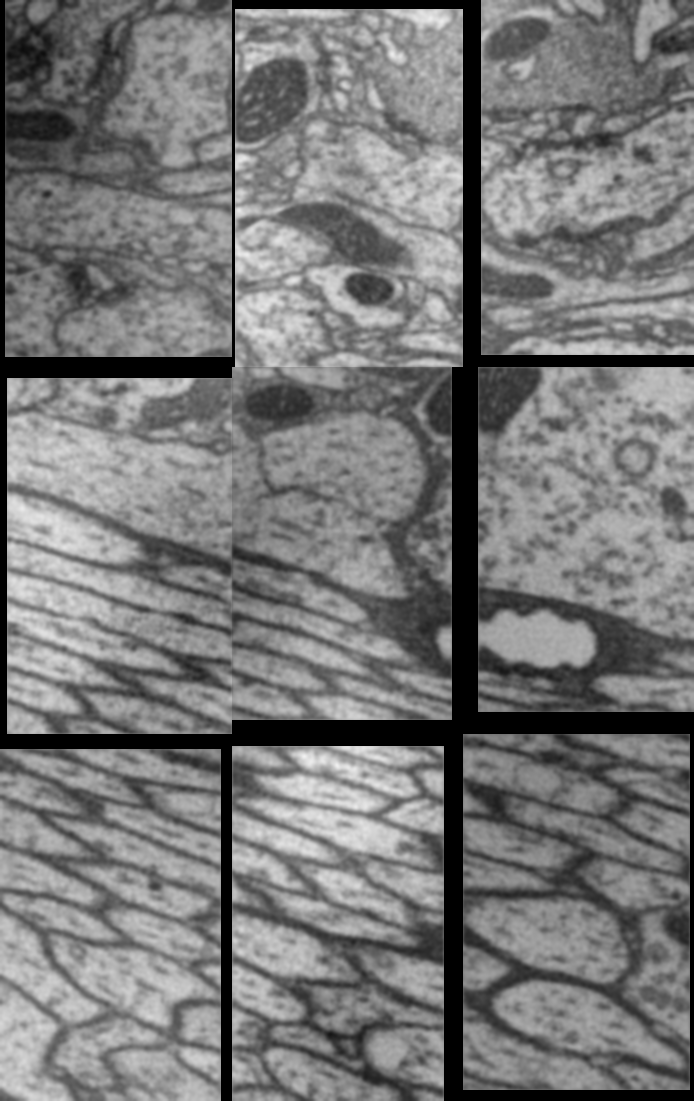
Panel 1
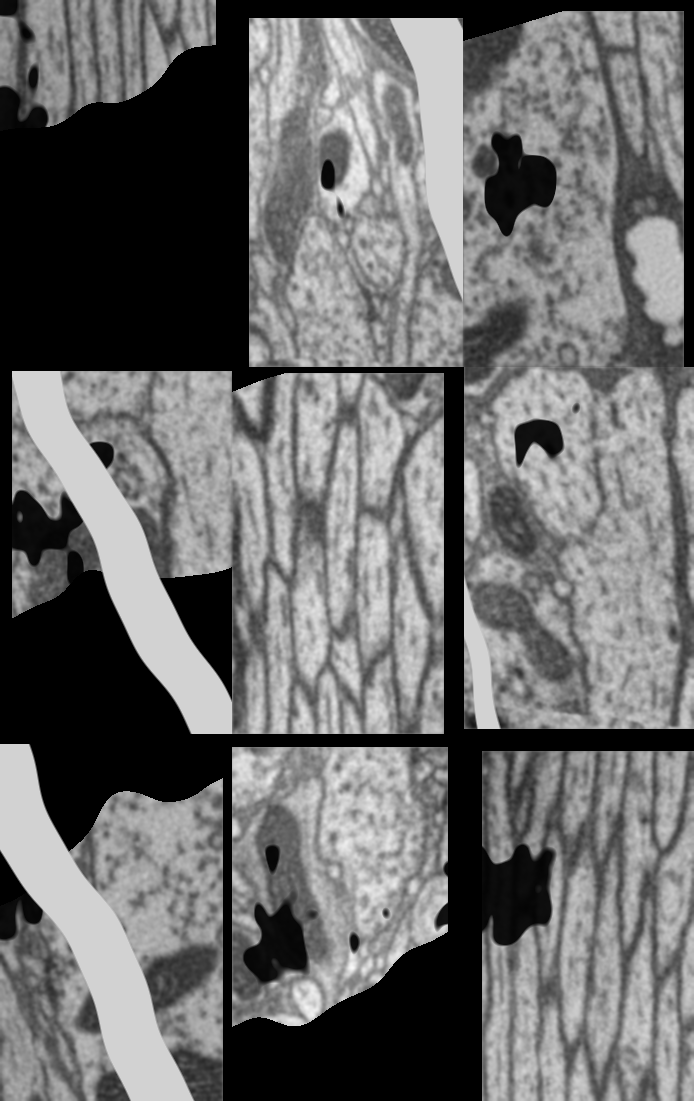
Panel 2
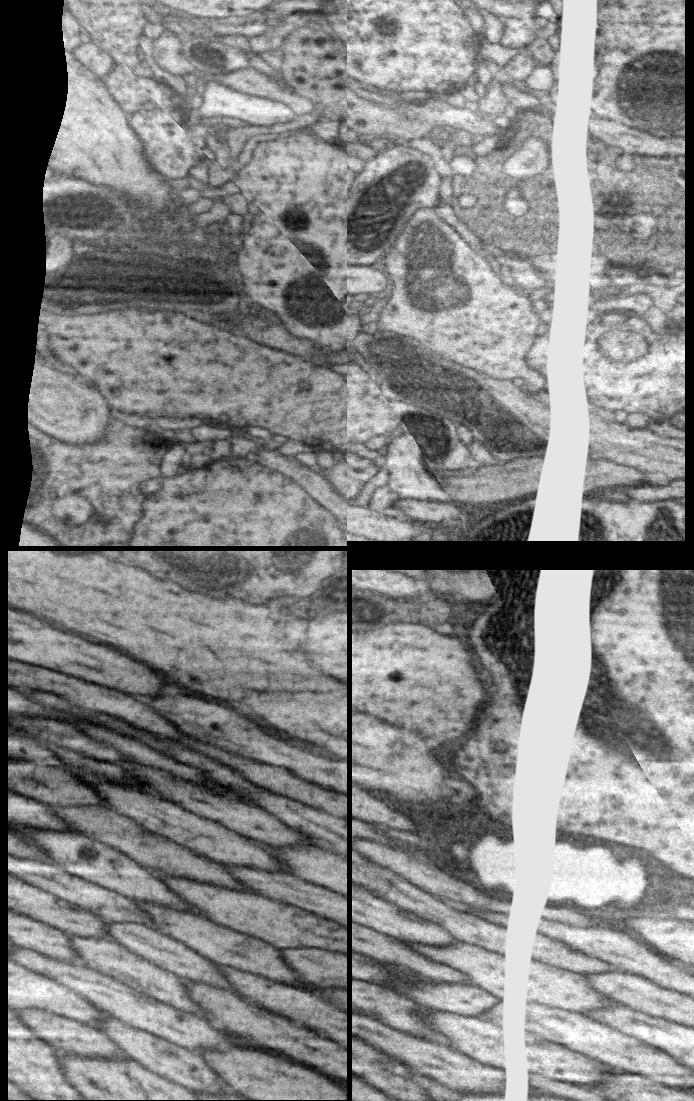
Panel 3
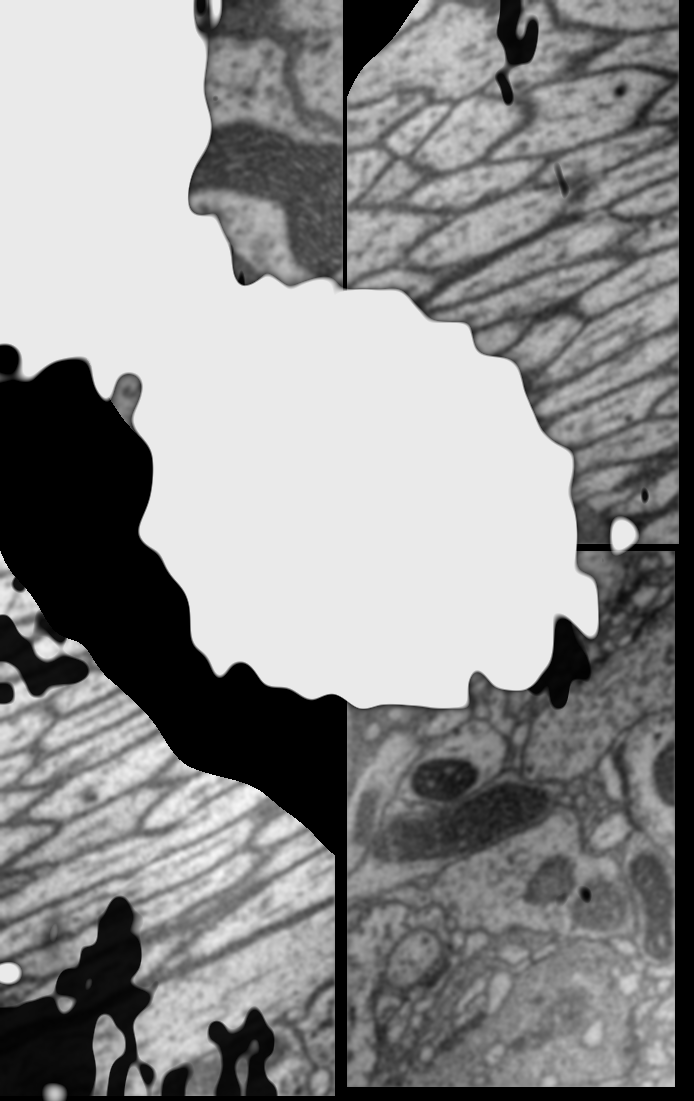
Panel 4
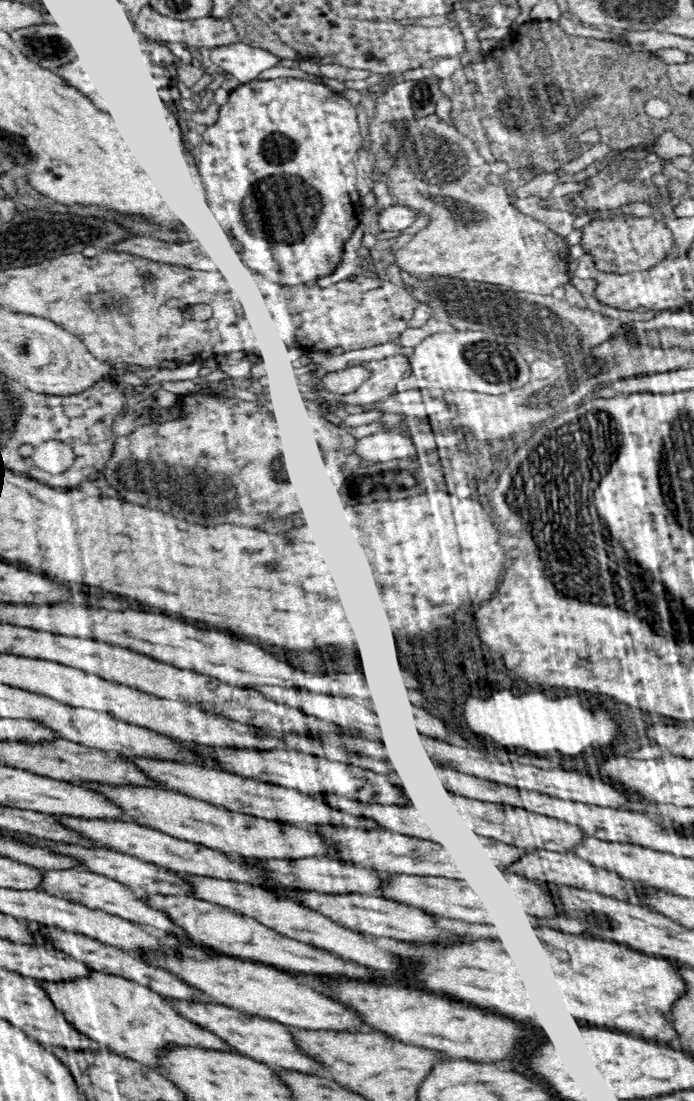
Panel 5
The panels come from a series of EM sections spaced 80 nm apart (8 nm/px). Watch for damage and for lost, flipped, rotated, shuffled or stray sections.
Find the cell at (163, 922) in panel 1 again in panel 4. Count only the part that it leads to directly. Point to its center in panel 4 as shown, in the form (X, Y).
(577, 164)

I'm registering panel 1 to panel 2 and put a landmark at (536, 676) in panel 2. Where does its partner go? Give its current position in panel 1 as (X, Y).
(144, 400)

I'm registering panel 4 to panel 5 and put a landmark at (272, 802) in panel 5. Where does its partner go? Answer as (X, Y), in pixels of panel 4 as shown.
(638, 359)

